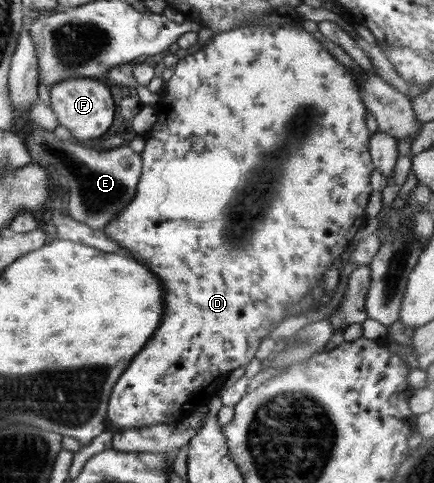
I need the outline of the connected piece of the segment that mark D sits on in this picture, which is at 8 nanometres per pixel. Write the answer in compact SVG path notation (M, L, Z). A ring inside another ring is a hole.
M300 18L295 21L294 26L288 23L277 25L276 28L270 25L251 25L216 33L205 46L199 48L198 52L195 52L193 55L189 54L189 56L180 60L177 66L174 67L173 76L165 82L164 89L160 93L160 99L153 106L157 113L157 122L153 125L153 128L144 135L144 150L140 153L142 158L142 175L136 186L134 199L131 201L131 204L125 208L125 211L117 213L116 217L108 222L109 226L105 226L103 230L107 238L118 242L119 246L122 246L124 250L128 250L128 252L132 254L131 257L133 259L141 263L141 266L145 266L147 270L150 270L157 276L157 278L163 282L162 285L163 288L165 288L165 312L163 312L163 316L161 316L161 324L157 326L157 332L155 332L153 338L147 342L147 346L143 346L143 350L131 359L129 366L121 373L121 376L117 379L112 393L110 394L106 417L108 430L115 433L129 429L145 428L155 424L175 423L191 415L193 410L209 406L210 400L217 396L219 387L241 372L255 358L255 352L257 352L261 340L267 336L274 335L274 330L278 324L289 316L286 310L288 310L290 306L297 304L306 295L306 292L309 292L318 282L322 282L327 269L341 257L350 246L355 233L366 224L367 217L365 211L368 204L367 201L372 192L369 178L371 172L376 168L372 163L369 148L369 141L372 133L367 129L367 125L365 125L365 116L367 116L368 110L362 101L360 88L354 75L351 69L340 64L321 42L317 41L315 37L303 29ZM261 172L273 174L273 180L251 180L251 178L255 178L255 176L261 174ZM213 220L215 220L215 226L193 226L193 224L213 222Z

